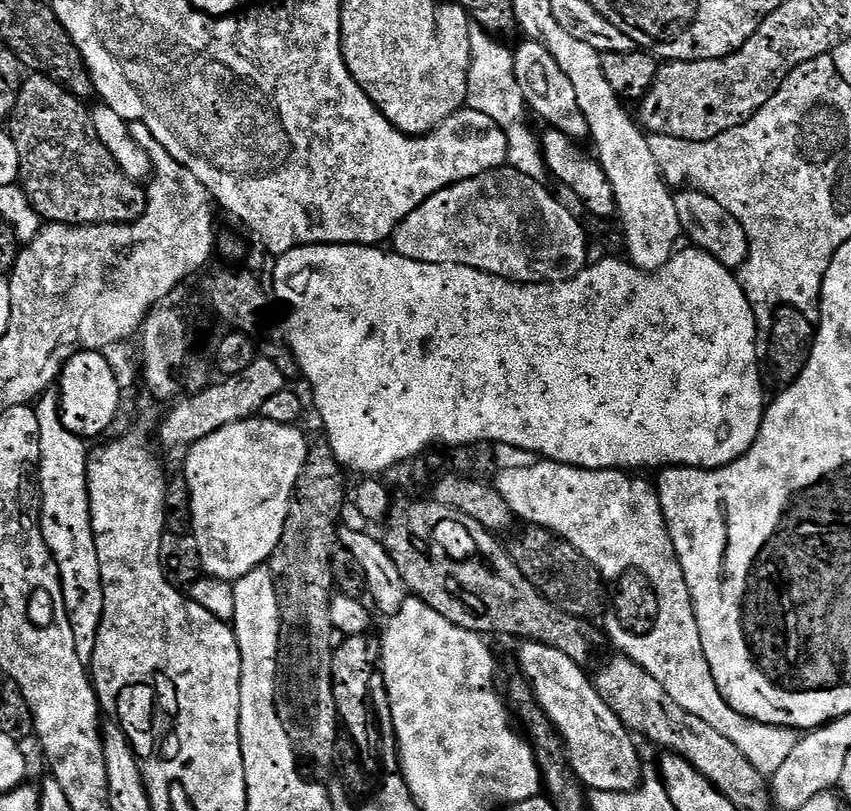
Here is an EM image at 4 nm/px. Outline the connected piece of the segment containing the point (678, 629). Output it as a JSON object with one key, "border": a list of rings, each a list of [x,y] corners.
{"border":[[[541,459],[540,463],[534,466],[525,466],[522,470],[506,470],[499,469],[494,477],[494,486],[498,490],[498,494],[502,494],[502,498],[506,498],[506,502],[512,507],[513,517],[520,516],[529,525],[537,528],[547,528],[549,532],[553,532],[556,536],[562,537],[567,544],[574,546],[574,550],[578,550],[584,555],[595,567],[601,577],[619,578],[624,572],[635,570],[646,574],[646,578],[650,578],[650,582],[656,591],[658,598],[658,622],[652,627],[649,632],[644,634],[648,640],[628,640],[628,650],[624,655],[629,656],[634,662],[638,662],[638,666],[642,666],[650,673],[658,682],[662,682],[662,686],[666,690],[666,694],[670,694],[670,698],[674,698],[674,702],[678,702],[678,706],[682,706],[682,710],[690,710],[690,714],[698,714],[698,718],[702,718],[702,722],[710,722],[710,726],[714,726],[714,730],[718,730],[718,734],[726,734],[726,738],[730,738],[730,742],[734,742],[734,746],[738,746],[738,750],[742,750],[742,754],[746,754],[746,758],[750,758],[750,762],[754,767],[761,770],[767,769],[767,764],[773,769],[782,766],[782,762],[786,762],[786,758],[790,758],[790,753],[794,751],[794,746],[798,739],[797,729],[794,728],[779,728],[773,724],[763,724],[757,720],[746,718],[742,714],[738,714],[731,708],[722,698],[722,694],[718,690],[718,686],[712,677],[710,670],[710,662],[706,662],[706,654],[702,650],[702,634],[698,634],[698,618],[694,614],[694,606],[690,598],[690,586],[686,586],[686,574],[682,574],[682,562],[678,558],[678,554],[674,550],[674,542],[670,538],[670,530],[666,526],[666,518],[662,514],[662,502],[660,495],[657,494],[655,487],[651,483],[648,484],[644,480],[635,480],[635,475],[629,474],[624,470],[605,470],[602,468],[575,468],[569,464],[558,464],[554,460]]]}

